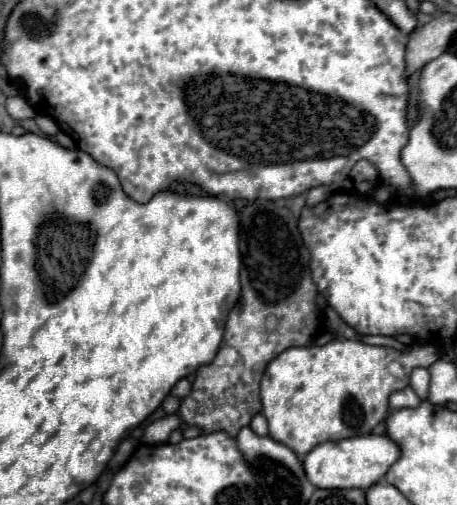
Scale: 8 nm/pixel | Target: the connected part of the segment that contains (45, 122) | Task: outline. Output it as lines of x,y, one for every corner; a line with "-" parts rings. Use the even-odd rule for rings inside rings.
35,116
35,122
45,136
55,136
59,132
59,126
49,116

